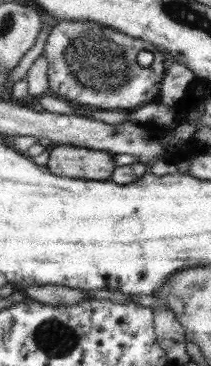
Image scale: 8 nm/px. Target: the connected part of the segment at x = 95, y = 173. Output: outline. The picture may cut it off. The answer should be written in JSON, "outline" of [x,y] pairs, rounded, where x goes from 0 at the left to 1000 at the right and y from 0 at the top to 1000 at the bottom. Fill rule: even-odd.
{"outline":[[[318,396],[232,402],[232,467],[280,484],[336,484],[384,495],[517,495],[536,478],[545,445],[488,413],[412,413]]]}

